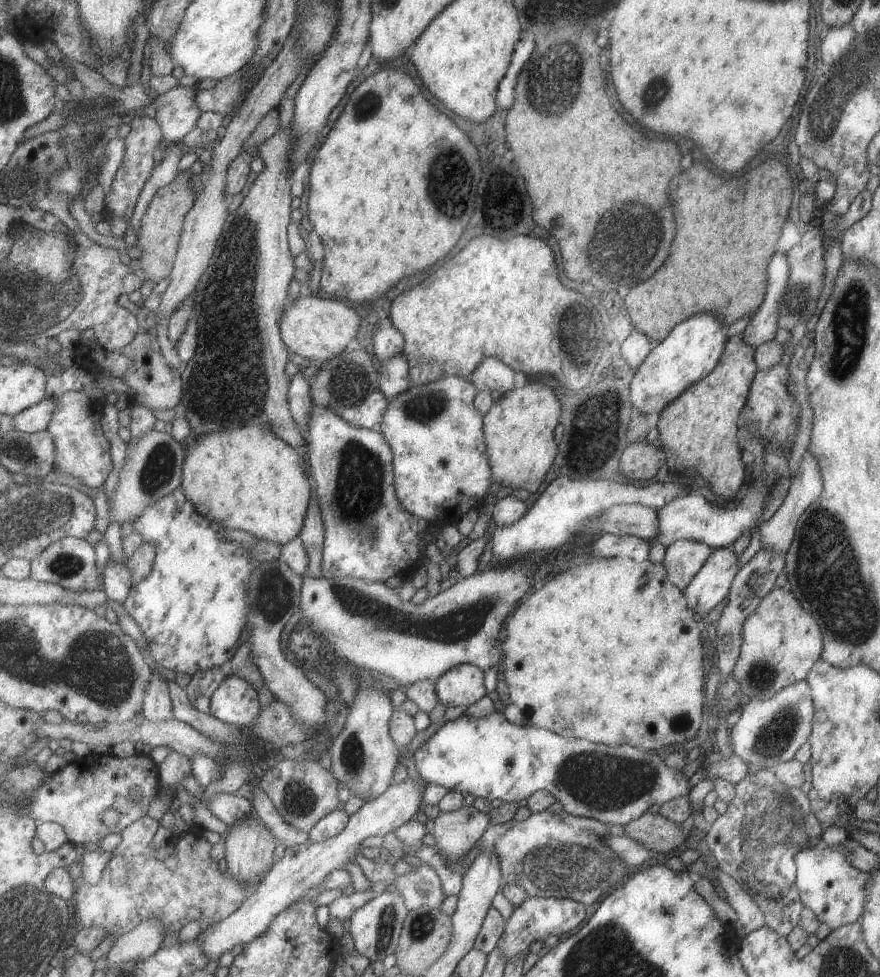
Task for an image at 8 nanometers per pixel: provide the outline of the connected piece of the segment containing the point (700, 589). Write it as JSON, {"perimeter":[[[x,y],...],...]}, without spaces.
{"perimeter":[[[729,546],[713,549],[682,590],[687,608],[695,612],[697,617],[707,614],[727,596],[731,581],[740,569],[737,558],[738,555]]]}

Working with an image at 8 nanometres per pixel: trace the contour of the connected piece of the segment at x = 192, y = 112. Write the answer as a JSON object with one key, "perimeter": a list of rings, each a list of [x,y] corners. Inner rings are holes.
{"perimeter":[[[179,84],[150,100],[164,133],[164,145],[183,143],[187,134],[198,126],[203,110],[199,108],[197,97],[196,86]]]}

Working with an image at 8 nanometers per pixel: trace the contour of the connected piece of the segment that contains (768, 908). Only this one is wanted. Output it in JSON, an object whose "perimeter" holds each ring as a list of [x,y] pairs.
{"perimeter":[[[750,767],[747,774],[734,785],[733,800],[726,804],[724,814],[717,815],[708,832],[699,840],[706,843],[719,870],[737,881],[748,893],[749,898],[757,904],[764,916],[764,925],[779,936],[785,936],[798,924],[801,909],[804,907],[794,883],[794,854],[806,848],[813,848],[821,841],[822,831],[809,807],[809,799],[805,792],[797,787],[781,784],[771,769]]]}

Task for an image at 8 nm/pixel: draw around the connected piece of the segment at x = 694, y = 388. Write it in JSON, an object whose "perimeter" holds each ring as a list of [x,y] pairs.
{"perimeter":[[[741,335],[730,336],[725,342],[725,349],[717,360],[715,368],[707,376],[701,377],[701,380],[691,384],[671,404],[667,404],[661,412],[658,412],[656,443],[662,447],[662,451],[665,453],[666,460],[671,466],[669,470],[685,470],[690,475],[692,472],[697,472],[707,483],[713,497],[733,499],[739,486],[745,480],[745,466],[741,462],[742,448],[738,437],[739,423],[737,422],[740,421],[749,386],[757,370],[753,361],[753,352],[754,348],[749,348]]]}

